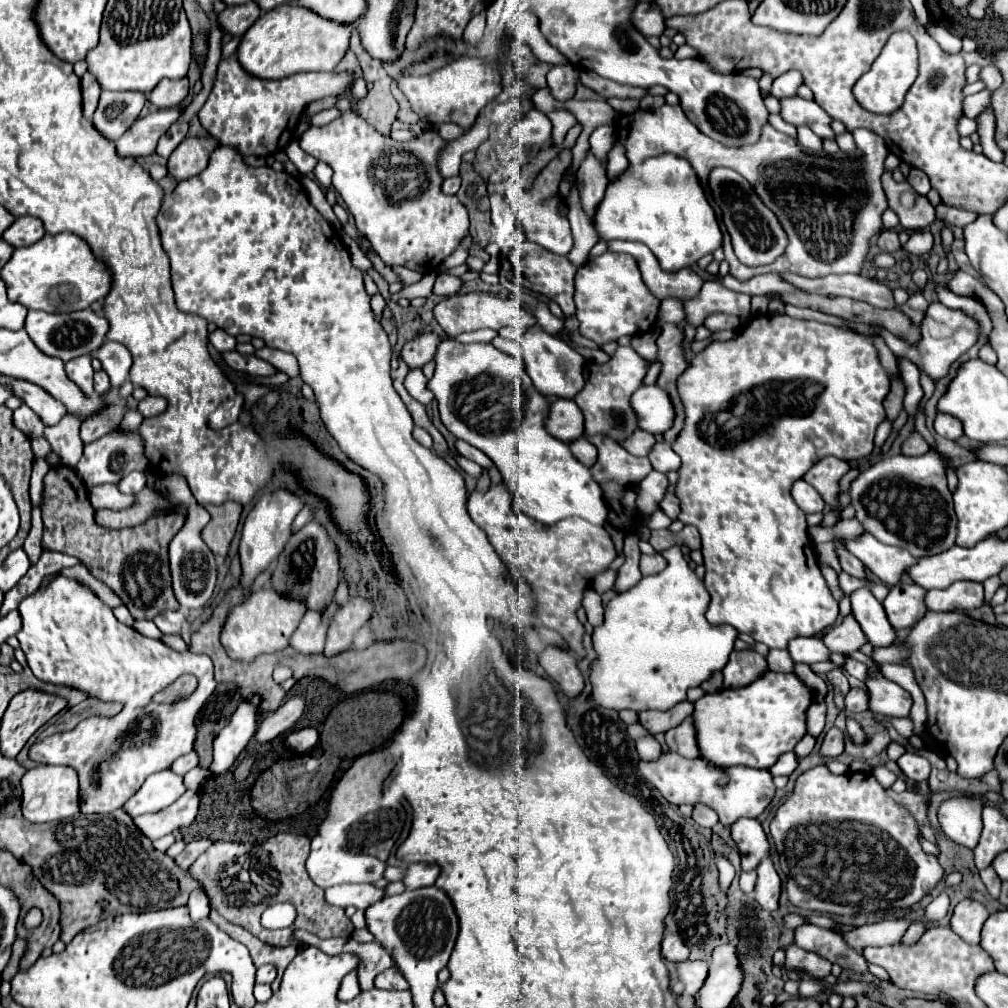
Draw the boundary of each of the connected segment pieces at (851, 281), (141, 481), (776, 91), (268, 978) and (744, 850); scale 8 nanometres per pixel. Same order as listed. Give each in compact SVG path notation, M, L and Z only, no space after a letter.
M791 272L781 274L785 282L789 282L795 288L801 288L805 292L821 294L821 296L849 296L861 302L867 302L875 308L895 308L893 292L875 280L867 280L857 274L841 274L841 276L825 276L825 278L803 278L795 276Z
M131 472L127 474L127 478L123 478L123 482L119 482L119 490L123 494L139 494L147 484L147 476L145 472Z
M791 70L791 72L785 72L779 80L775 80L773 82L775 86L771 88L771 94L775 96L775 98L785 98L785 96L793 96L795 92L797 92L797 88L803 84L803 78L801 78L801 74L795 70Z
M263 964L257 968L257 982L267 982L271 984L277 976L277 968L273 964Z
M741 818L741 822L735 822L735 826L731 826L731 836L741 852L743 872L755 870L759 862L769 856L769 842L757 820Z

